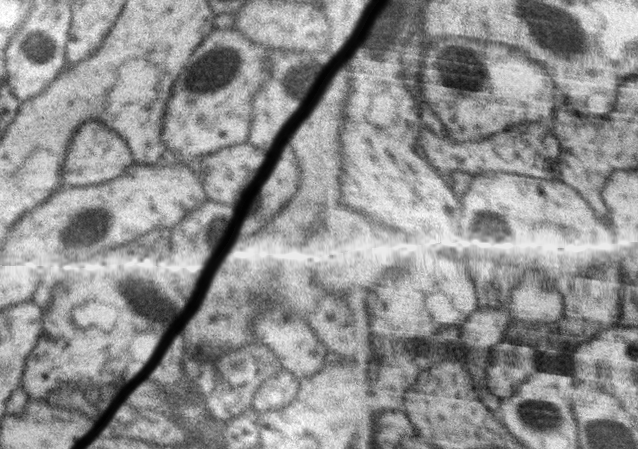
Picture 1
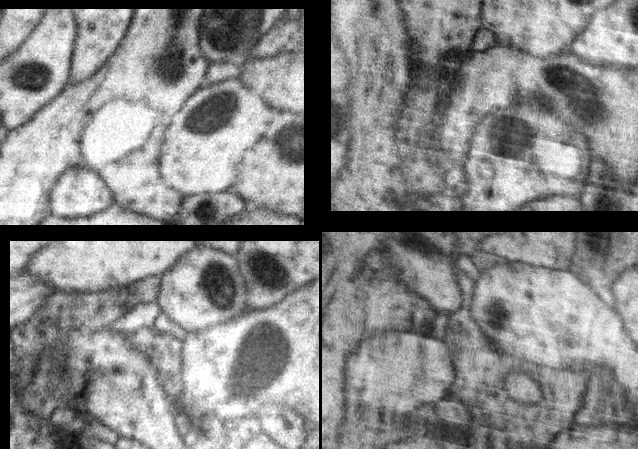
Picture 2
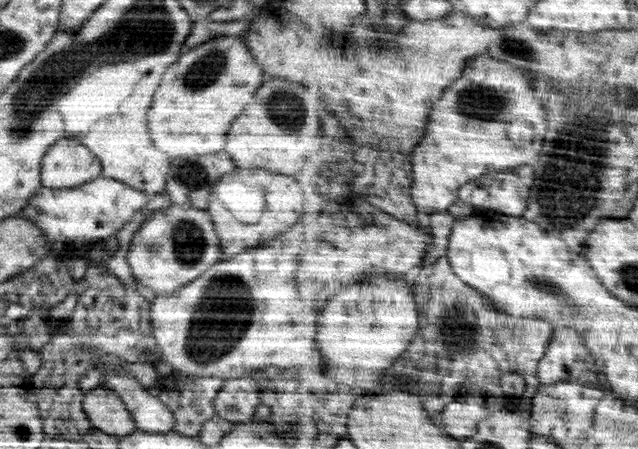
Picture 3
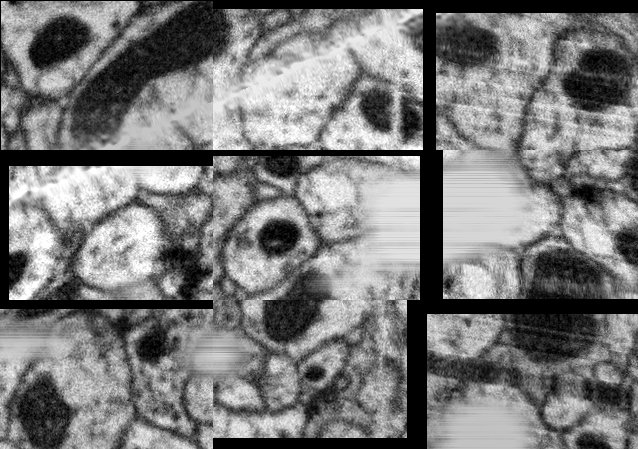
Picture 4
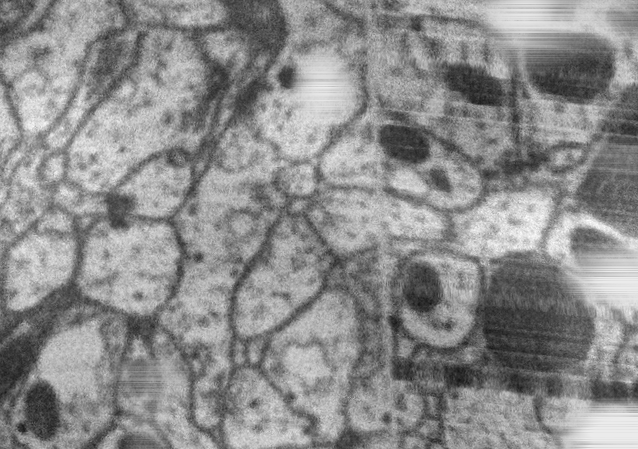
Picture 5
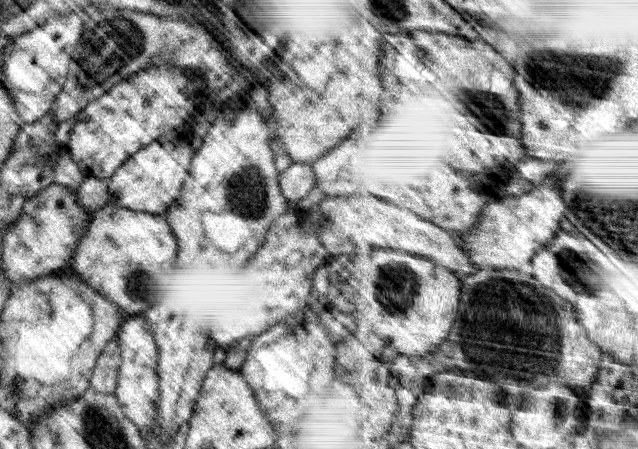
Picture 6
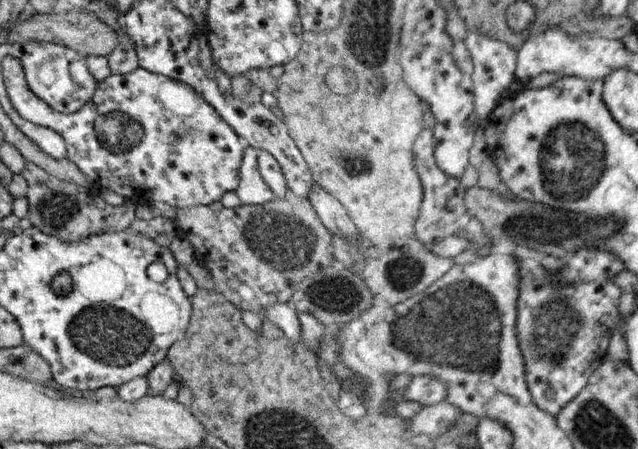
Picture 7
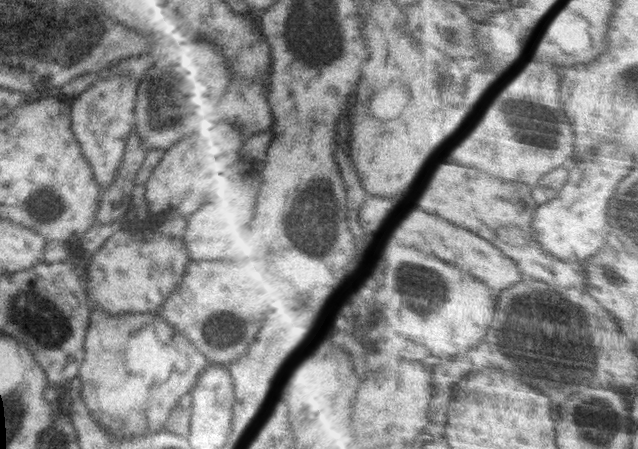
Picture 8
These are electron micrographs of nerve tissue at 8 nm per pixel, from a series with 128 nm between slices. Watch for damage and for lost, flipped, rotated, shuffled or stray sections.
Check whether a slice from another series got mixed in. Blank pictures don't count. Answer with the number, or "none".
7

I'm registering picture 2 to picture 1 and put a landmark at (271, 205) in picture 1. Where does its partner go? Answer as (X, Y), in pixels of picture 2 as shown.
(293, 282)

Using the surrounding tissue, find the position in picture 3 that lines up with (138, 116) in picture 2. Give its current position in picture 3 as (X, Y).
(117, 78)

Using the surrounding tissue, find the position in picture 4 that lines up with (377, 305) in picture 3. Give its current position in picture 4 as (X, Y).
(485, 282)

